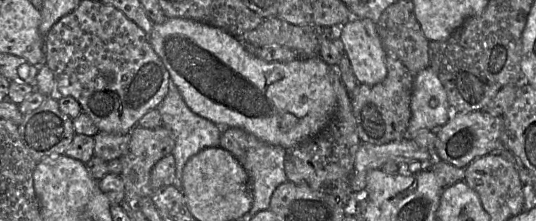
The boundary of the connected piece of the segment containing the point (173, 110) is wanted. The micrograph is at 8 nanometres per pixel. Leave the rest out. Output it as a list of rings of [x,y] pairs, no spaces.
[[[170,84],[169,91],[167,95],[165,96],[164,100],[162,103],[158,106],[158,111],[161,115],[162,119],[162,126],[171,131],[171,133],[174,135],[174,140],[175,140],[175,146],[172,151],[172,155],[175,159],[175,165],[176,165],[176,170],[175,170],[175,179],[173,181],[173,186],[180,192],[182,192],[182,173],[184,166],[186,162],[195,154],[197,154],[199,151],[201,151],[204,148],[212,148],[212,147],[218,147],[219,146],[219,141],[220,141],[220,136],[221,132],[223,131],[223,128],[228,128],[228,127],[221,127],[216,125],[215,123],[200,117],[193,113],[185,104],[180,92],[174,86],[173,84]]]

